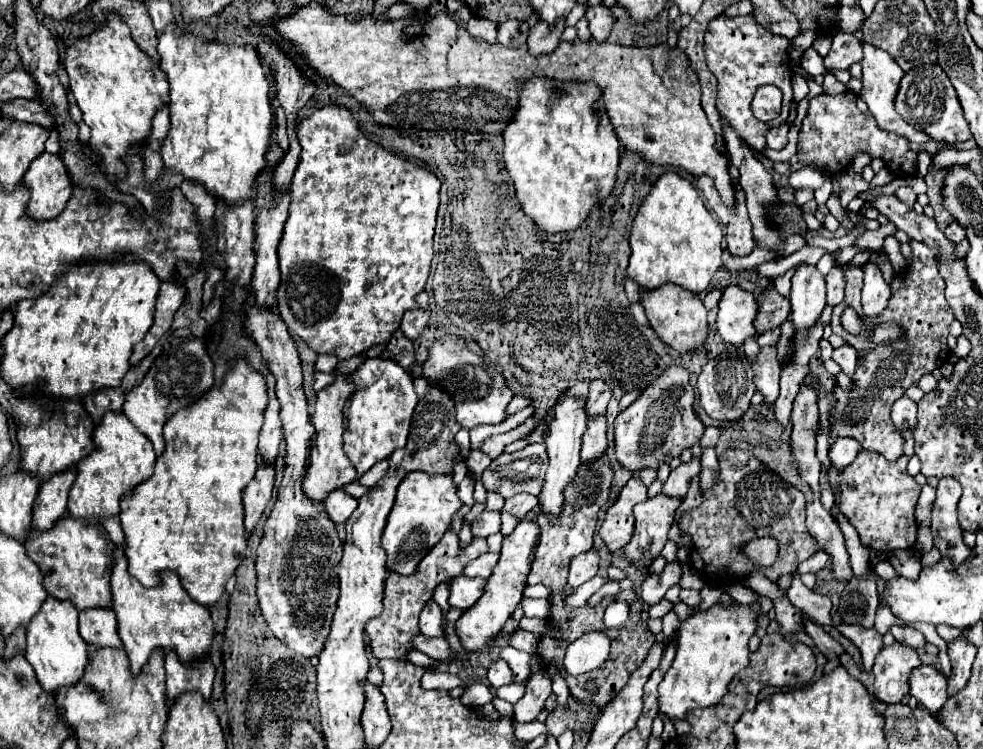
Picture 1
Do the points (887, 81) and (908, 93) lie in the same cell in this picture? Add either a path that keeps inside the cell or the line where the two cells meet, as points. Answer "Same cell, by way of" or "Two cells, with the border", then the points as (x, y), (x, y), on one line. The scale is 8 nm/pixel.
Two cells, with the border (906, 73), (905, 77), (901, 80), (900, 88), (896, 95), (895, 108), (907, 124), (913, 126), (915, 130), (921, 131)

